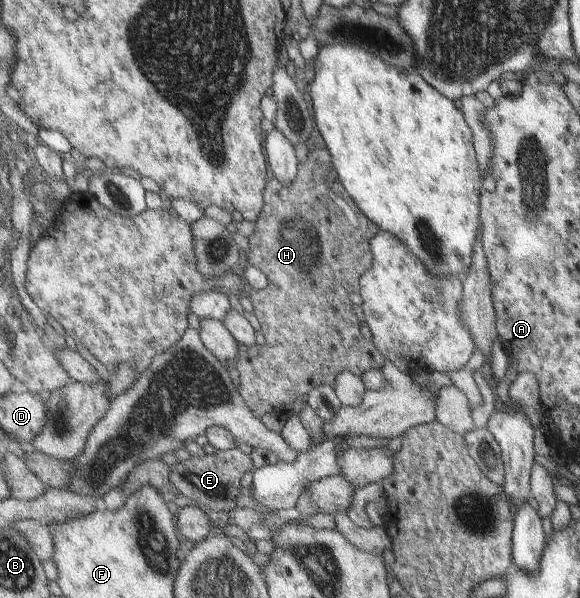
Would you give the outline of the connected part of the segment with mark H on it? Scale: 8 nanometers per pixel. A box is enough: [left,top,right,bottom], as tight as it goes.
[234,151,384,421]

